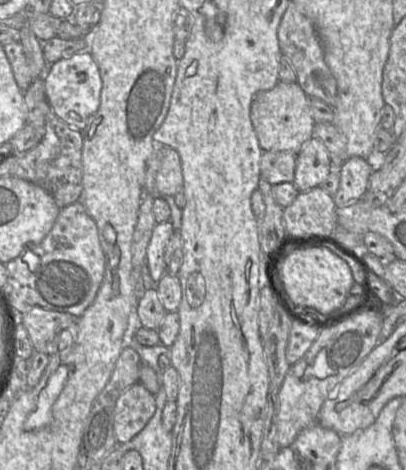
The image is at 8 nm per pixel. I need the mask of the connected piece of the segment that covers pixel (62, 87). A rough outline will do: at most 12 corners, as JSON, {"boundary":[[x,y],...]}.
{"boundary":[[89,51],[50,65],[53,112],[83,131],[100,106],[102,79]]}

